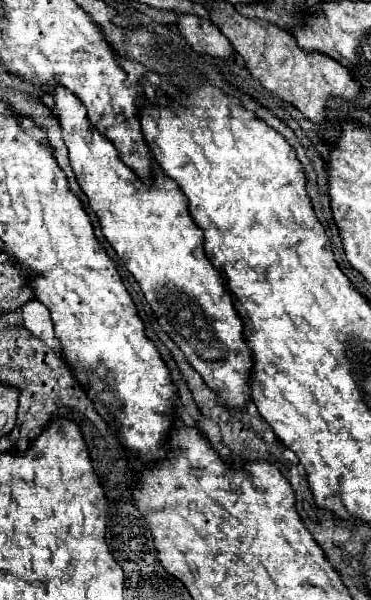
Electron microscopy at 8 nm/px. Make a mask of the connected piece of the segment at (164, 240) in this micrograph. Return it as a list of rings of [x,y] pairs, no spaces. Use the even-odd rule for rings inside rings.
[[[57,86],[51,90],[51,94],[55,98],[55,112],[61,124],[63,140],[69,148],[71,168],[77,176],[81,190],[89,198],[89,206],[99,218],[103,236],[113,246],[117,256],[125,262],[127,270],[139,282],[147,304],[157,316],[159,326],[183,350],[185,358],[201,374],[207,386],[219,394],[219,402],[231,408],[243,408],[251,392],[249,390],[249,376],[253,368],[251,350],[243,340],[243,324],[233,308],[231,294],[221,274],[215,270],[215,266],[209,262],[209,258],[203,252],[203,232],[189,218],[187,196],[183,196],[179,186],[169,176],[163,174],[157,162],[153,162],[151,166],[153,184],[151,186],[145,184],[127,164],[121,162],[115,146],[103,134],[91,128],[91,122],[87,120],[87,110],[83,108],[83,104],[79,104],[79,100],[75,100],[73,92],[69,92],[63,86]]]

